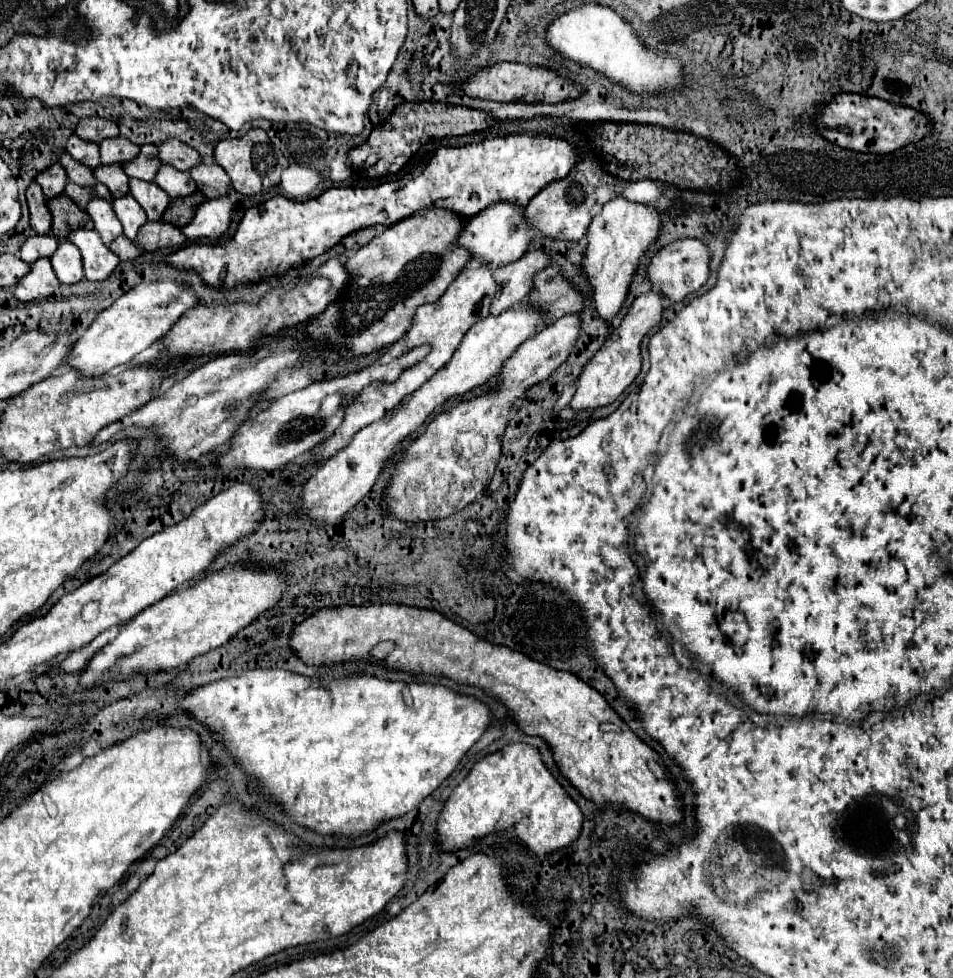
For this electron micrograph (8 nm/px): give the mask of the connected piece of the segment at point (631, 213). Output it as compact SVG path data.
M616 197L604 203L602 211L592 219L588 227L588 251L582 267L594 287L594 303L600 317L612 319L622 309L628 297L632 277L648 247L656 243L660 231L662 219L654 207L644 203L632 203L624 197Z

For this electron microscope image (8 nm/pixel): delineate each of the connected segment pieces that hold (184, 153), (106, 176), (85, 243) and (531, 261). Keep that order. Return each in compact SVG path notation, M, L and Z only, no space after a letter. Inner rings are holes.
M168 139L164 143L158 143L156 147L158 147L158 159L162 163L176 167L178 171L188 171L202 161L198 151L194 151L192 147L188 147L178 139Z
M100 165L98 169L94 169L94 177L110 189L112 199L118 199L128 193L128 177L122 165Z
M76 229L70 231L66 237L56 237L60 243L70 241L74 243L80 253L82 253L82 263L84 263L84 277L88 281L104 281L118 265L118 257L102 243L98 233L92 229Z
M528 249L518 261L502 265L494 271L494 279L500 287L494 297L494 305L490 313L500 313L502 309L510 309L516 303L528 299L528 293L534 289L534 275L546 269L550 263L550 255L544 249Z

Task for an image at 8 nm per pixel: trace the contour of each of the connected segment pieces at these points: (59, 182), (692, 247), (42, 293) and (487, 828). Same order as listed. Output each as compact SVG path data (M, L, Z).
M56 163L56 165L50 165L48 169L44 169L42 173L38 173L38 177L34 181L42 187L44 195L50 199L50 197L56 197L64 191L66 171L62 169L60 163Z
M682 239L666 245L656 253L648 267L652 289L664 293L672 301L684 301L690 293L698 291L710 277L710 249L702 239Z
M40 257L38 261L34 261L30 265L30 273L26 277L22 277L18 281L18 285L14 285L12 293L18 301L36 301L36 299L42 299L42 297L50 297L58 291L60 287L60 281L56 279L54 271L52 271L52 265L50 265L50 259L46 257Z
M512 743L480 759L466 775L466 779L454 789L438 819L438 843L442 845L442 849L456 851L494 833L498 837L506 835L506 839L516 837L518 841L528 845L536 855L548 855L558 847L570 845L580 835L582 821L584 815L578 803L566 793L566 789L556 781L556 777L544 765L540 751L526 743Z

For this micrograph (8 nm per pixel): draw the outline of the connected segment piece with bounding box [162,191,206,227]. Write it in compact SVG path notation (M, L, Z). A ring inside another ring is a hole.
M196 191L196 193L192 193L192 195L186 195L186 197L172 199L170 205L168 205L168 209L166 209L164 215L162 215L162 221L164 221L164 223L170 223L170 225L174 225L174 227L182 227L182 225L190 223L192 217L194 217L194 209L196 209L204 199L206 199L206 197L204 197L200 191Z

